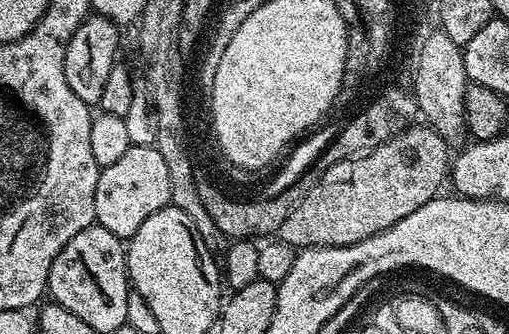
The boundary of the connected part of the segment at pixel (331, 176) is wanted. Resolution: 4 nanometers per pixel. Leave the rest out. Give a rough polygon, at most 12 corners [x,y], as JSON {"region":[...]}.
{"region":[[411,124],[321,171],[277,237],[368,240],[439,197],[447,139]]}

